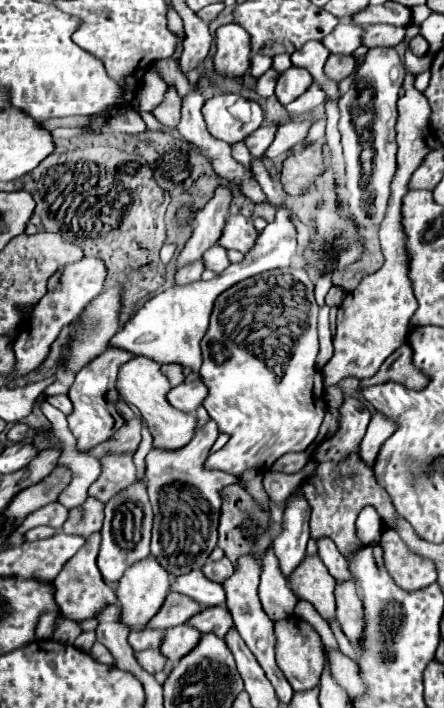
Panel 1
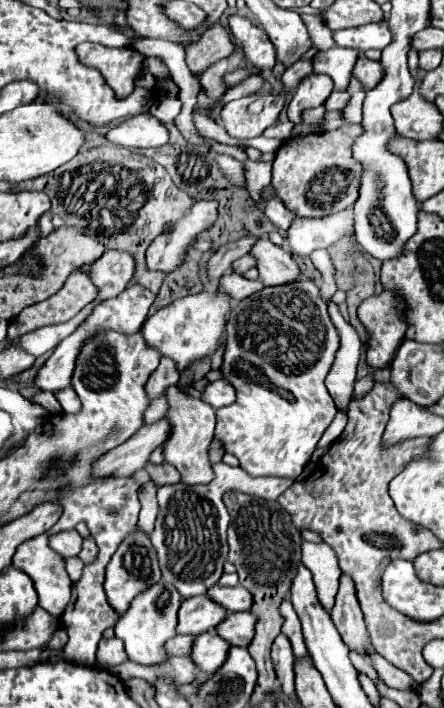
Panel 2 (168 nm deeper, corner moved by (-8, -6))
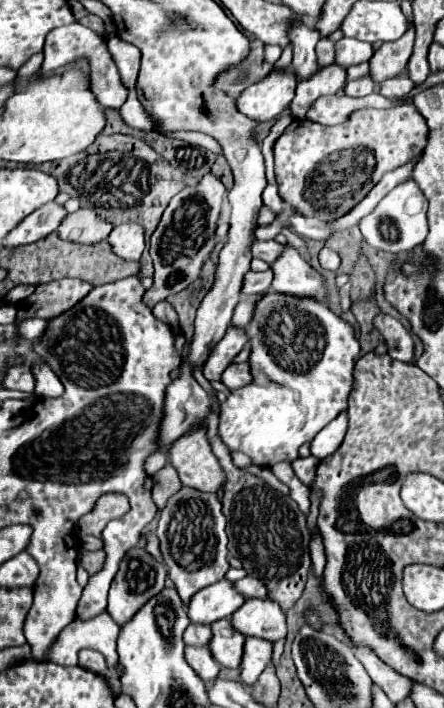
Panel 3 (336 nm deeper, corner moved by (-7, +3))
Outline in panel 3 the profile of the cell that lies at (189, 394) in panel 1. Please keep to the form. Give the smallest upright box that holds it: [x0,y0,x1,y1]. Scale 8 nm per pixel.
[221,363,253,391]

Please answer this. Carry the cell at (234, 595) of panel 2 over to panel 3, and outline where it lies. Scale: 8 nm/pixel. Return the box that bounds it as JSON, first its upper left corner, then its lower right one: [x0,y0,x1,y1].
[235,577,267,597]

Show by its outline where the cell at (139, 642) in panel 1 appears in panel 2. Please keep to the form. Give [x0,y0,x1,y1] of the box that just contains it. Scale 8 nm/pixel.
[164,636,194,656]

